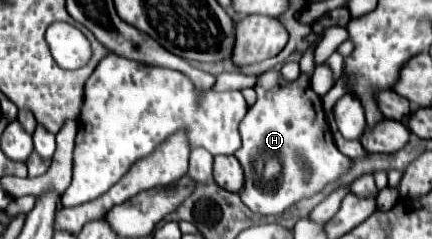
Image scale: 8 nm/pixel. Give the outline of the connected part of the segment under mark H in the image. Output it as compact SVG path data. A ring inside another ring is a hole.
M267 71L265 75L259 75L255 91L257 101L239 125L243 147L235 153L245 171L241 201L253 213L281 215L301 199L309 199L321 193L325 185L335 183L353 167L353 161L337 149L325 121L321 99L315 95L305 75L297 81L285 81L281 73ZM295 155L305 155L311 165L313 175L309 181L303 179Z

